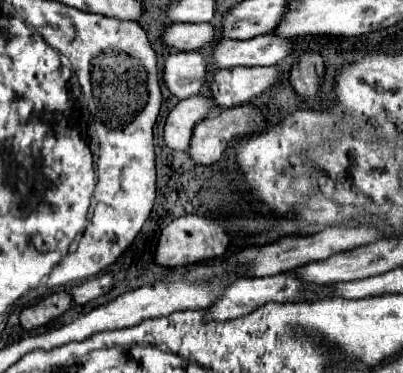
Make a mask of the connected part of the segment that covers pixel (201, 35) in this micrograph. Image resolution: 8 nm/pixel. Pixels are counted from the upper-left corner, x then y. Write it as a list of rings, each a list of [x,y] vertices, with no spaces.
[[[172,24],[164,30],[164,42],[176,50],[200,50],[214,46],[212,24]]]

